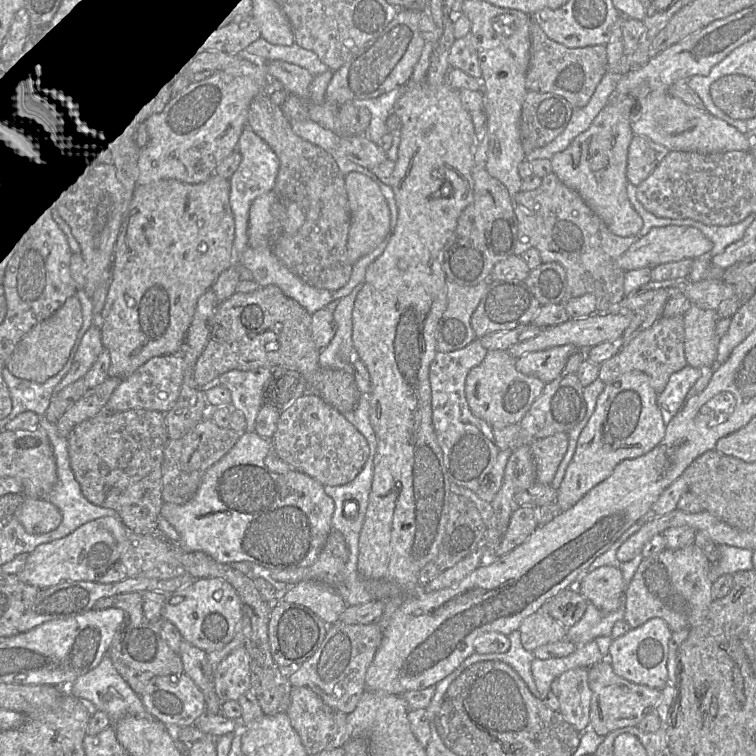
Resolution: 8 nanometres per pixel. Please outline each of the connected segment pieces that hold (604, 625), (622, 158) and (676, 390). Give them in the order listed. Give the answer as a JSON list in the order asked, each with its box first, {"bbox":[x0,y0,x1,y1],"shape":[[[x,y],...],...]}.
[{"bbox":[566,594,625,657],"shape":[[[623,594],[623,601],[620,606],[613,612],[602,613],[596,606],[588,603],[586,611],[582,618],[572,627],[568,628],[566,631],[566,639],[575,645],[583,645],[590,641],[595,640],[601,653],[606,657],[608,655],[610,644],[613,639],[610,636],[615,623],[624,618],[625,612],[625,599]]]},{"bbox":[551,96,643,236],"shape":[[[614,96],[599,112],[590,127],[579,134],[562,152],[551,160],[552,173],[568,188],[576,191],[591,210],[616,236],[638,236],[643,220],[627,196],[628,149],[634,136],[630,114],[637,108],[634,97]]]},{"bbox":[657,365,700,425],"shape":[[[690,365],[670,376],[664,391],[657,397],[657,404],[666,425],[686,403],[686,395],[700,376],[700,369]]]}]

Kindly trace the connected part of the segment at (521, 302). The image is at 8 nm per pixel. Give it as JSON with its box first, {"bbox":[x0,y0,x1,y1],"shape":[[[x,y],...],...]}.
{"bbox":[471,280,541,339],"shape":[[[488,280],[480,303],[472,314],[471,325],[477,339],[494,332],[503,332],[530,324],[540,310],[541,304],[524,281]]]}

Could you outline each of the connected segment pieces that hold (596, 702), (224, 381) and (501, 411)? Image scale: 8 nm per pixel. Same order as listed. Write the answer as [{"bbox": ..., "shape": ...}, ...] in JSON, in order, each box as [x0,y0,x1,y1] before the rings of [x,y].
[{"bbox":[588,660,661,734],"shape":[[[602,660],[588,668],[588,685],[591,690],[589,727],[596,734],[608,733],[639,722],[655,709],[661,699],[661,690],[636,684],[618,676],[608,660]]]},{"bbox":[217,368,272,432],"shape":[[[269,368],[252,371],[232,370],[219,376],[217,383],[229,390],[230,406],[239,411],[246,422],[245,431],[254,432],[256,417],[263,406],[263,390],[272,375]]]},{"bbox":[465,350,545,428],"shape":[[[490,350],[483,361],[467,374],[465,398],[469,408],[492,428],[519,423],[543,391],[545,383],[517,371],[515,362],[516,359],[507,350]]]}]

